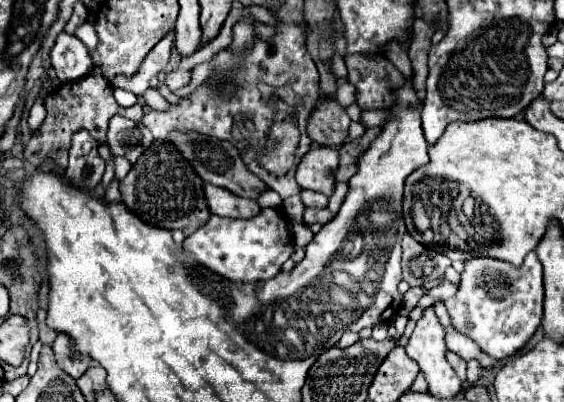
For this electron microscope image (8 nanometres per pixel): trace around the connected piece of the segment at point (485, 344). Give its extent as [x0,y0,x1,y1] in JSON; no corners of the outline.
[445,251,543,359]

